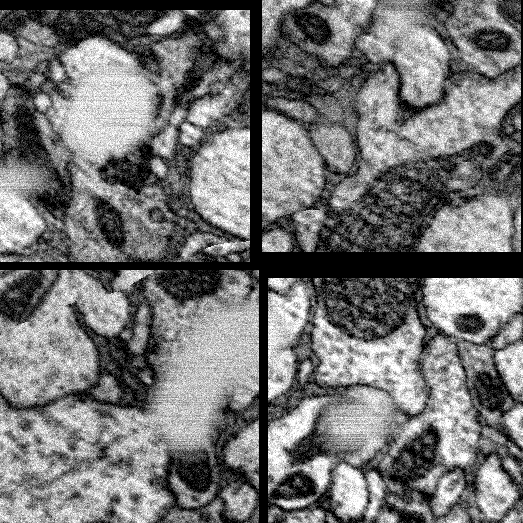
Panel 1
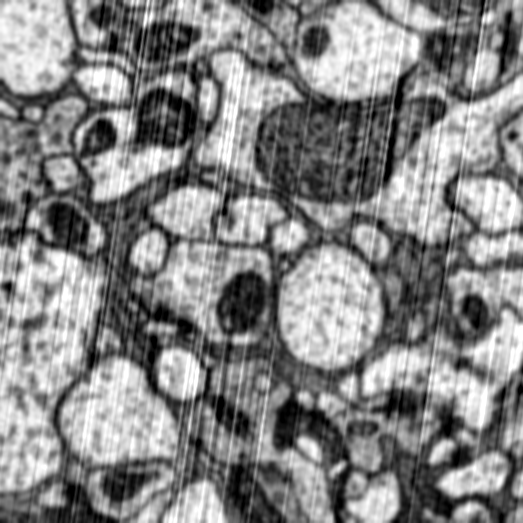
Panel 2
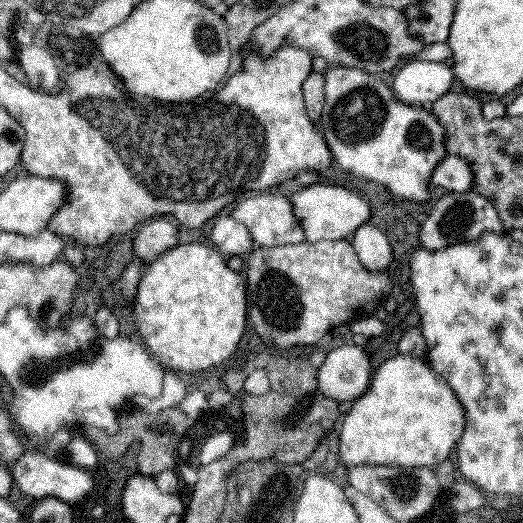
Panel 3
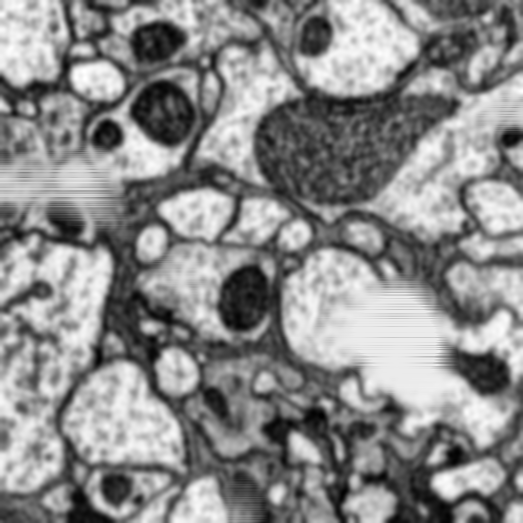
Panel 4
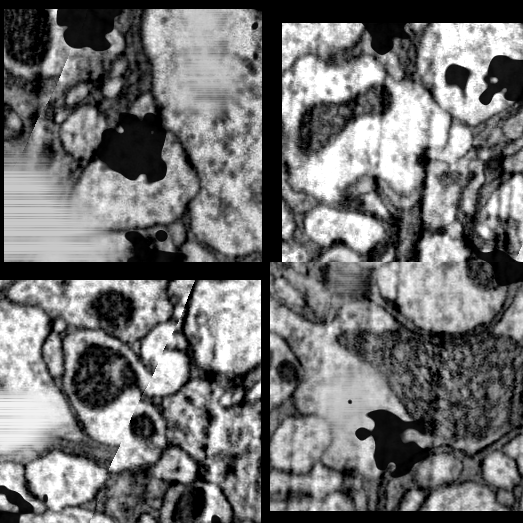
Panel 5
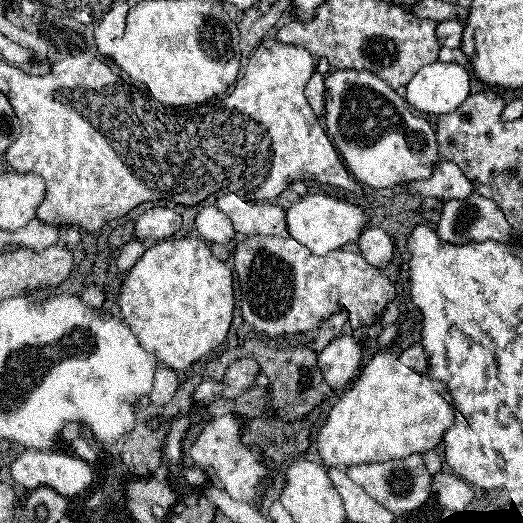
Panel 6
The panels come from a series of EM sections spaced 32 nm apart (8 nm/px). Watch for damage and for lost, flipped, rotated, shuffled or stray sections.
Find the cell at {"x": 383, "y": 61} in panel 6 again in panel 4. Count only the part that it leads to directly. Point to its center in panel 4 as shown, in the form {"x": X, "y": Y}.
{"x": 177, "y": 28}

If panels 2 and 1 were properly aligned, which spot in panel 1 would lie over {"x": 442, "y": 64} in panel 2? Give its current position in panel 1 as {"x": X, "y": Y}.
{"x": 493, "y": 173}

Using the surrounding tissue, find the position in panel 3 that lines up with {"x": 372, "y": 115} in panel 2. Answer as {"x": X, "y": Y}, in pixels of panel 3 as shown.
{"x": 150, "y": 115}

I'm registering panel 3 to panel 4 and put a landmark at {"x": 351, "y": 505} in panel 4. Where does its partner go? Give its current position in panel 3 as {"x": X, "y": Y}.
{"x": 171, "y": 505}

